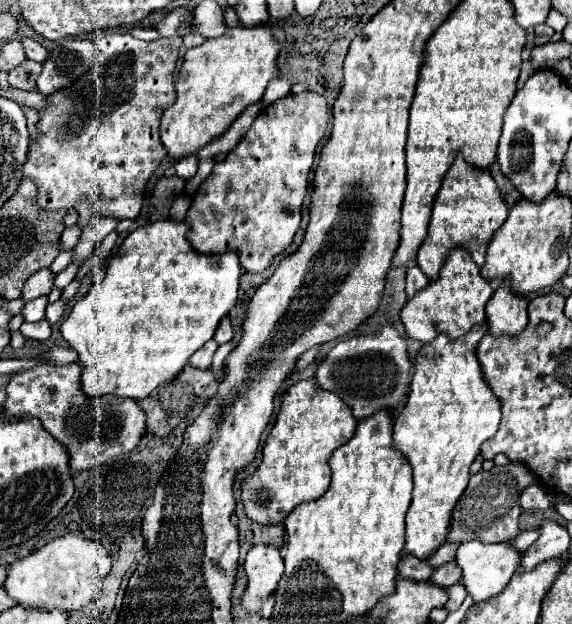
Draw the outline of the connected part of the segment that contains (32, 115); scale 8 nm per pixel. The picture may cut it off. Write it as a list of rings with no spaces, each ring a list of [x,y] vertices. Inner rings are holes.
[[[23,106],[21,107],[21,109],[23,110],[27,120],[27,127],[30,135],[30,145],[31,145],[33,141],[37,138],[38,131],[36,128],[36,124],[39,120],[39,116],[36,110],[32,108],[26,108],[25,106]]]

